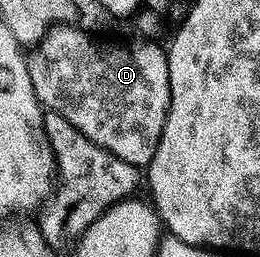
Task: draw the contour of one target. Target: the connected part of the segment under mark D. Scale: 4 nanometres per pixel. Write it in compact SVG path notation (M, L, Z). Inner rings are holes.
M61 22L39 40L27 53L30 82L34 82L34 94L49 112L62 114L90 142L102 146L110 154L137 166L146 166L158 150L162 138L162 126L166 126L166 114L170 110L170 70L168 53L156 45L152 38L135 38L129 44L103 44L87 36L72 22Z

